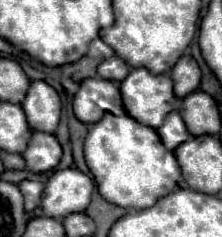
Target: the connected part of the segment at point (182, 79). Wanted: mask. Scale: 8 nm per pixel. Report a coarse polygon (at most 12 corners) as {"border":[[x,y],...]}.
{"border":[[190,54],[172,68],[174,94],[184,98],[200,84],[200,68]]}

